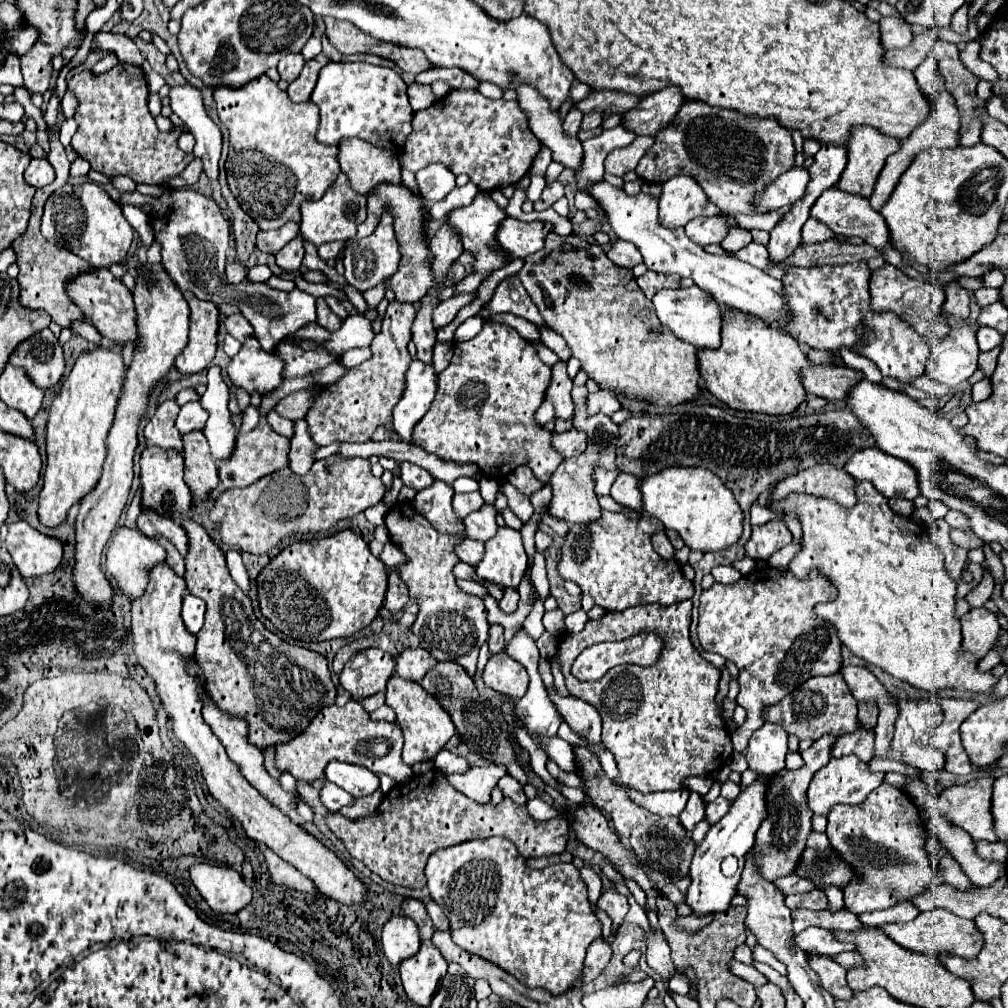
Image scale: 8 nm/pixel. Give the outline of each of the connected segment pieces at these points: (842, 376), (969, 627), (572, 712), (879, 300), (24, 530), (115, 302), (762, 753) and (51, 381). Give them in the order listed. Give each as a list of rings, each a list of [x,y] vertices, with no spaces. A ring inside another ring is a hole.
[[[809,366],[801,374],[805,390],[825,400],[845,400],[851,388],[863,380],[863,372],[845,366]]]
[[[971,608],[967,614],[961,616],[963,626],[963,650],[983,658],[999,638],[1001,626],[997,616],[991,616],[987,608]]]
[[[553,684],[545,686],[545,690],[571,730],[575,730],[589,742],[601,742],[601,716],[591,704],[575,696],[561,696]]]
[[[885,264],[873,270],[871,274],[871,308],[875,312],[879,310],[895,312],[903,320],[907,320],[915,328],[915,332],[921,336],[925,336],[927,328],[937,322],[935,318],[939,316],[943,302],[945,302],[945,292],[941,286],[931,284],[927,280],[913,280],[907,274],[903,274],[899,268],[895,268],[893,264]]]
[[[25,520],[9,526],[5,546],[23,578],[53,572],[63,556],[63,546],[57,538],[43,536]]]
[[[93,270],[93,272],[85,272],[83,276],[75,276],[71,284],[67,284],[67,292],[73,298],[73,302],[85,312],[87,320],[99,330],[101,336],[121,346],[125,346],[127,342],[135,344],[137,328],[135,328],[133,296],[123,286],[123,282],[117,280],[109,270]]]
[[[765,722],[749,738],[745,758],[749,768],[757,774],[775,774],[785,768],[787,732],[779,724]]]
[[[49,328],[23,340],[13,350],[9,364],[25,368],[27,376],[43,390],[55,386],[65,370],[63,348]]]

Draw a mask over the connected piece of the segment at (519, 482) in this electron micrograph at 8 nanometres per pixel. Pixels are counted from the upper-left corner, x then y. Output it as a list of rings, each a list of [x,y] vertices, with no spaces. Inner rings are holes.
[[[519,466],[513,474],[507,476],[507,480],[509,480],[517,490],[521,490],[525,496],[531,496],[531,492],[535,492],[535,490],[539,490],[539,488],[543,486],[543,482],[537,480],[537,478],[533,476],[533,472],[531,472],[529,468],[525,468],[525,466]]]

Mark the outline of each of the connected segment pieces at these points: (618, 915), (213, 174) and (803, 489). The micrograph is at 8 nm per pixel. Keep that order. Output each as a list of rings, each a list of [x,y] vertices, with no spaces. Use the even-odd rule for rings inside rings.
[[[607,890],[607,892],[603,892],[603,894],[599,896],[597,908],[603,910],[603,912],[611,918],[611,922],[613,922],[611,930],[613,930],[613,934],[617,934],[619,926],[623,924],[623,918],[625,918],[627,910],[629,910],[627,896],[621,896],[617,890]]]
[[[191,84],[171,86],[169,88],[169,106],[173,114],[177,114],[195,136],[195,150],[193,154],[203,160],[205,174],[213,180],[217,188],[217,164],[221,156],[221,130],[219,126],[207,116],[201,100],[201,92]]]
[[[821,464],[777,482],[769,496],[769,502],[783,500],[787,498],[787,494],[797,492],[797,494],[829,498],[841,506],[853,506],[855,504],[853,486],[855,486],[855,480],[845,470],[839,470],[829,464]]]

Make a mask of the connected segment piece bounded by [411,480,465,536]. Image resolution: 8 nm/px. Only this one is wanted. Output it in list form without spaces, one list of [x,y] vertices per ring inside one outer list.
[[[435,480],[429,488],[417,492],[417,496],[411,500],[413,508],[433,524],[435,530],[443,534],[465,534],[463,532],[463,520],[459,520],[451,508],[453,488],[441,480]]]

